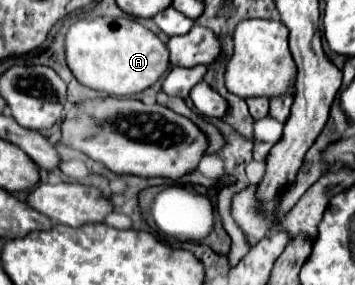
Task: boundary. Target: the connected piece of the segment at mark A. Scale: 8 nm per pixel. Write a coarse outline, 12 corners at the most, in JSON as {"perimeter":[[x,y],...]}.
{"perimeter":[[134,18],[78,20],[66,60],[120,98],[168,72],[166,44]]}

